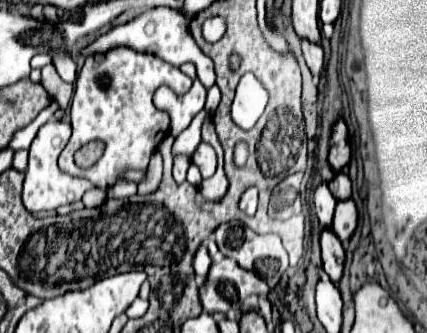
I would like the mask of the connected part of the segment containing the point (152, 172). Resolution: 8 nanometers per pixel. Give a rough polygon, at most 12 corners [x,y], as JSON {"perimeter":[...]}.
{"perimeter":[[154,151],[147,175],[137,186],[138,194],[156,191],[162,180],[163,161]]}

